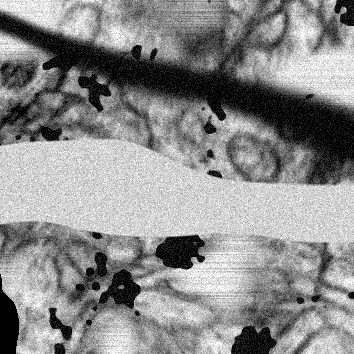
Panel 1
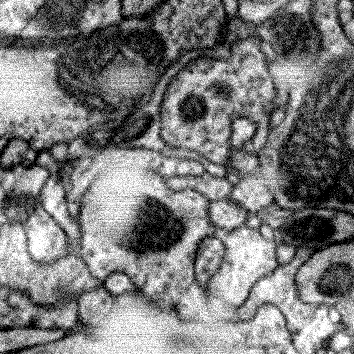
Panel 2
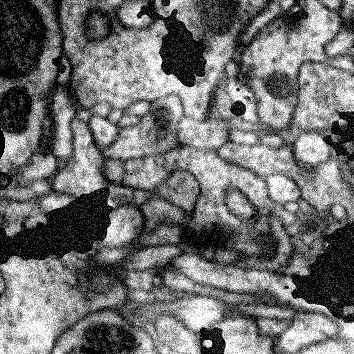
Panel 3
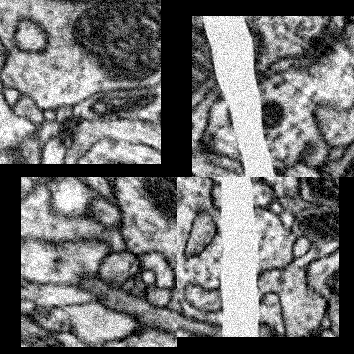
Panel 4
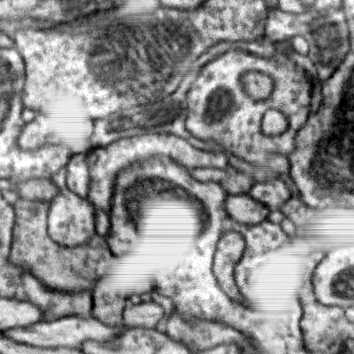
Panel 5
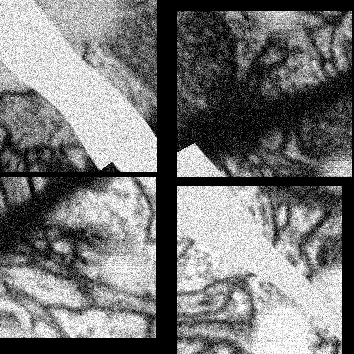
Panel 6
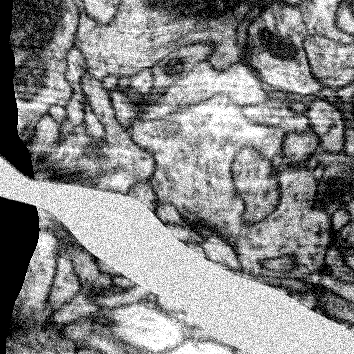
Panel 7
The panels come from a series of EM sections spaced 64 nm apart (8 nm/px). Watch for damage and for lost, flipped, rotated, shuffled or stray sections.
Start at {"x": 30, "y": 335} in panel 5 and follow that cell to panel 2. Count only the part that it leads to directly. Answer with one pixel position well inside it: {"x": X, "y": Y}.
{"x": 75, "y": 352}

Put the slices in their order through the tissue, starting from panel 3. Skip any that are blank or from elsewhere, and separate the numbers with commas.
3, 1, 7, 6, 4, 2, 5

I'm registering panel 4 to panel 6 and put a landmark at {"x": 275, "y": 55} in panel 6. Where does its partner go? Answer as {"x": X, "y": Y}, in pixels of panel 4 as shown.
{"x": 309, "y": 52}

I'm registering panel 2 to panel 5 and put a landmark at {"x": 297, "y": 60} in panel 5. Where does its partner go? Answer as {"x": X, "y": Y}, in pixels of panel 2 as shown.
{"x": 262, "y": 64}

